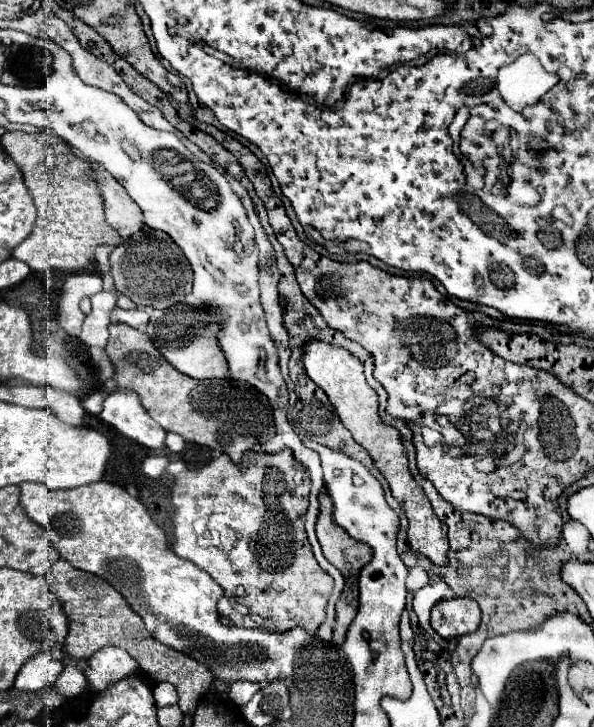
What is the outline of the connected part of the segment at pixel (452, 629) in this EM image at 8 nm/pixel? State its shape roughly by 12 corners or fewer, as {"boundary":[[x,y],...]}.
{"boundary":[[470,597],[432,607],[432,627],[444,639],[476,631],[480,607]]}

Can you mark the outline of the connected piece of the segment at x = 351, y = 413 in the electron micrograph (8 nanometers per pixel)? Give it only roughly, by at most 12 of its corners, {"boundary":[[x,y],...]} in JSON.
{"boundary":[[320,339],[306,375],[374,459],[408,517],[408,543],[434,565],[446,523],[408,469],[398,429],[380,419],[362,361]]}

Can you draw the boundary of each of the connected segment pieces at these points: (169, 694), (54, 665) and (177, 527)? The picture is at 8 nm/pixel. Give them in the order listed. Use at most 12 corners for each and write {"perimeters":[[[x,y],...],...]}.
{"perimeters":[[[170,683],[152,689],[156,707],[176,703],[176,689]],[[50,651],[22,665],[14,687],[40,691],[52,685],[62,661]],[[290,449],[178,473],[172,551],[236,627],[310,635],[334,579]]]}

